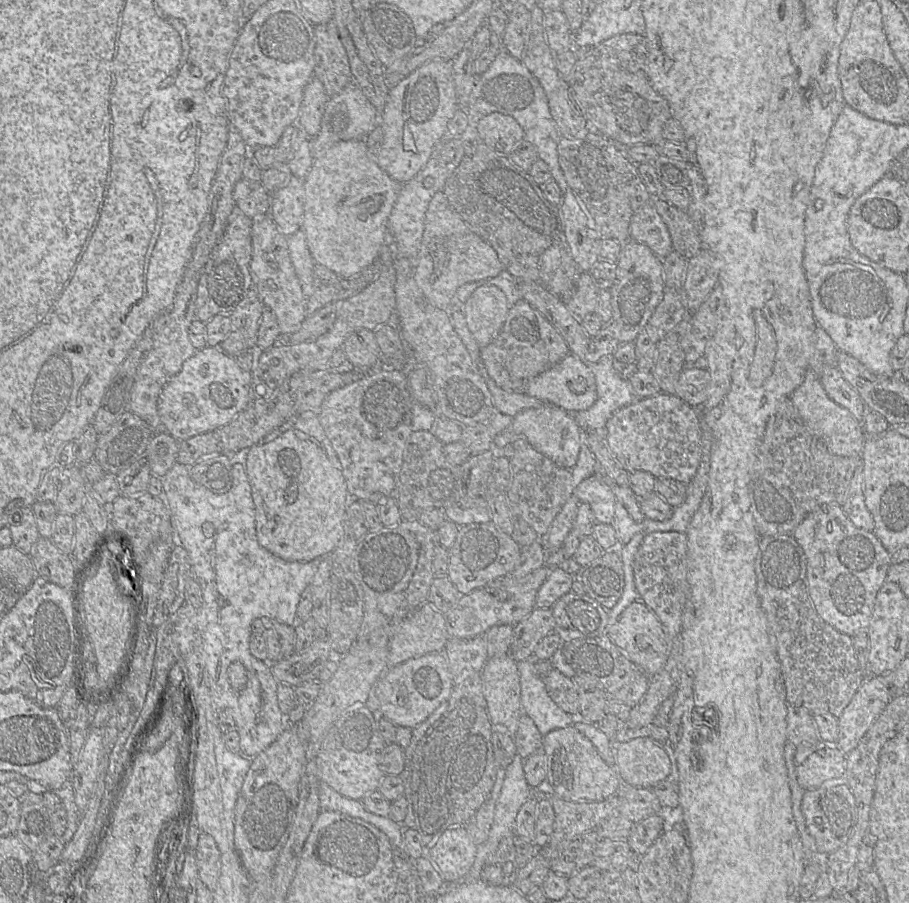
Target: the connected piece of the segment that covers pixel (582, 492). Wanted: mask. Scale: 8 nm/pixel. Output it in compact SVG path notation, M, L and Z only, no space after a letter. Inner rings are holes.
M592 475L574 488L580 503L588 503L597 523L611 524L615 514L616 497L599 475Z

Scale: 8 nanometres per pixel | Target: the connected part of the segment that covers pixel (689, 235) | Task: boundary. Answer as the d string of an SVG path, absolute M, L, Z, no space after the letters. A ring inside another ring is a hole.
M653 198L653 205L670 233L672 248L686 259L701 249L701 241L688 213L661 198Z

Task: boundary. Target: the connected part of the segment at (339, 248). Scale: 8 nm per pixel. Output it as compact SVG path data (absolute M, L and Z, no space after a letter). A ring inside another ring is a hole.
M351 139L338 141L327 149L327 151L316 157L313 164L304 178L304 214L302 219L302 228L306 235L308 249L316 264L326 266L336 274L342 277L351 277L368 267L376 258L384 243L384 234L388 228L388 220L393 205L401 188L401 183L392 179L385 171L383 171L376 162L376 157L373 157L364 142L364 139Z

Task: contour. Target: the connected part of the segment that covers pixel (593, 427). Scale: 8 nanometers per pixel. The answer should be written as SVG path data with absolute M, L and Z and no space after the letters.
M607 355L591 365L597 385L597 400L587 410L568 412L581 432L606 439L607 421L622 407L638 400L629 379L621 378L613 367L613 356Z

